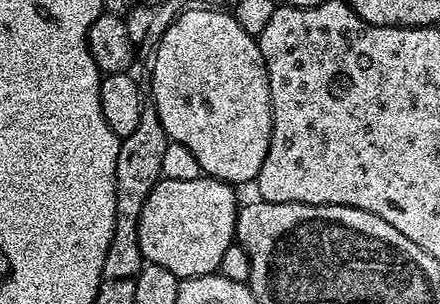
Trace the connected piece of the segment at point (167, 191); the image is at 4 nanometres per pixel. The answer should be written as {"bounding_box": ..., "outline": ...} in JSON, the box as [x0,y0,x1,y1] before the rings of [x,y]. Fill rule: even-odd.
{"bounding_box":[139,176,236,279],"outline":[[[198,176],[159,180],[141,207],[139,246],[144,262],[160,264],[180,279],[212,276],[225,247],[235,241],[236,190],[216,177]]]}

